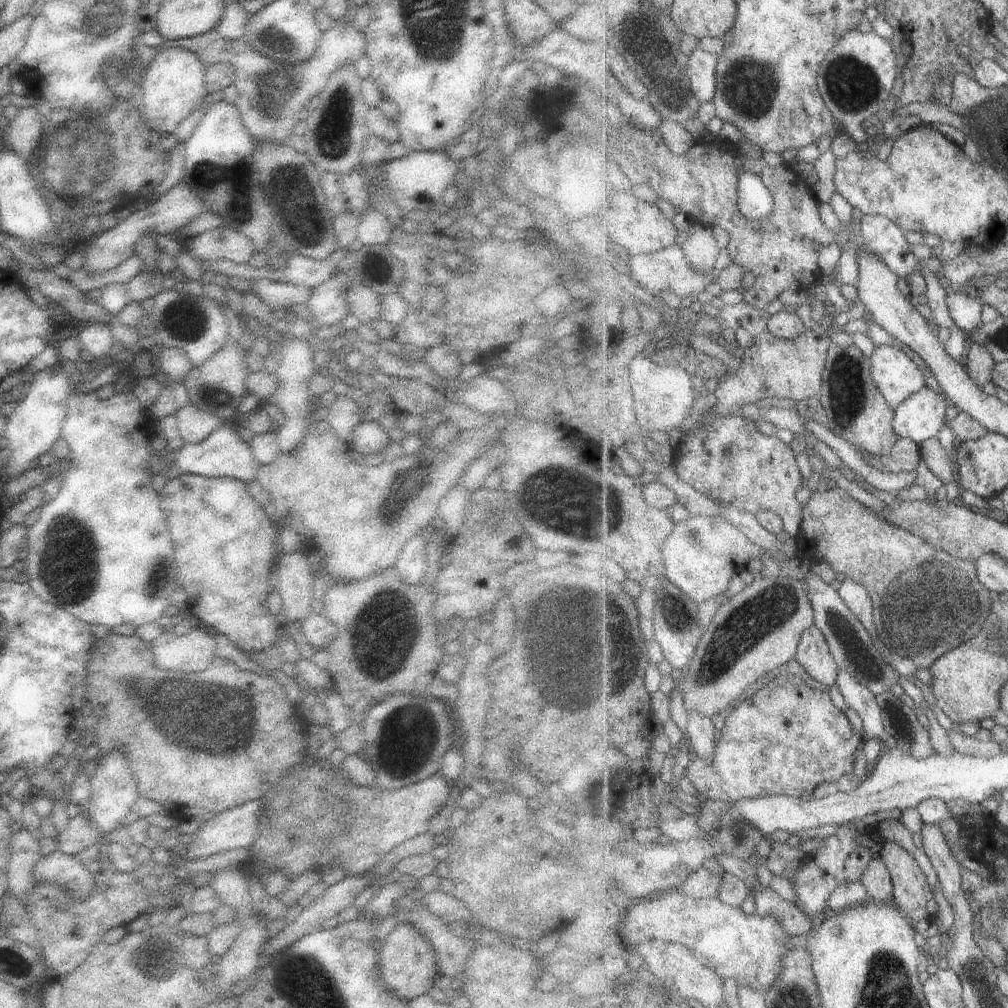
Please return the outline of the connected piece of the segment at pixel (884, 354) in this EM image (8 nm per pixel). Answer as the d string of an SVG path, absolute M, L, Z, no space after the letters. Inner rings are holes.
M893 345L876 348L871 356L871 374L893 410L925 387L921 368L911 360L911 356Z

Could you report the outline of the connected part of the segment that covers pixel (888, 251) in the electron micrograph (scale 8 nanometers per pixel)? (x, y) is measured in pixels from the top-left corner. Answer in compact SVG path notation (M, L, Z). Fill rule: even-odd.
M863 215L860 223L859 236L862 248L883 260L898 278L905 278L913 272L921 272L928 268L939 270L942 261L936 258L917 260L912 245L905 238L906 231L897 226L890 218L883 215Z

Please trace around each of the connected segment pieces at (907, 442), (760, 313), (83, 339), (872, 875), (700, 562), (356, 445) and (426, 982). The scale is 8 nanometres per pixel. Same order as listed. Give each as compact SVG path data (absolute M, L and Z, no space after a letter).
M900 438L891 454L877 456L877 454L869 454L865 450L862 450L862 452L865 460L871 466L875 466L877 470L881 470L887 475L914 471L920 465L922 459L920 444L910 438Z
M742 300L736 305L722 306L713 317L716 319L717 325L723 329L731 328L736 332L743 328L747 330L751 338L757 338L768 330L770 314L766 309L751 306Z
M93 322L76 336L83 346L86 358L97 359L104 355L112 355L114 352L112 345L116 338L112 335L112 330L108 324Z
M875 855L872 862L869 862L861 880L872 901L893 902L894 884L889 868L885 866L885 862L880 855Z
M707 515L690 516L687 520L677 521L675 530L663 542L661 552L663 552L665 570L667 570L669 581L682 589L689 598L693 598L697 604L703 604L707 600L715 600L715 598L723 596L729 588L729 582L737 574L737 566L747 566L750 564L749 560L762 559L766 556L765 550L751 541L748 535L739 530L733 523L718 516Z
M376 420L361 421L352 432L349 449L351 448L355 452L367 456L387 452L387 444L389 443L390 438L387 436L387 432L379 426Z
M409 922L395 923L393 930L387 936L381 936L378 951L379 974L385 986L403 1002L411 1002L418 996L427 994L441 980L435 980L436 965L435 955L429 940Z

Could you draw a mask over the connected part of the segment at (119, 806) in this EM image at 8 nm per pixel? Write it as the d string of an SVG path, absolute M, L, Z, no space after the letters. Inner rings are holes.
M113 748L111 752L104 754L93 776L90 776L89 782L88 819L97 826L101 834L111 834L119 826L125 825L125 816L132 811L133 803L139 797L136 791L135 776L129 770L129 762L125 754L121 752L121 748Z

